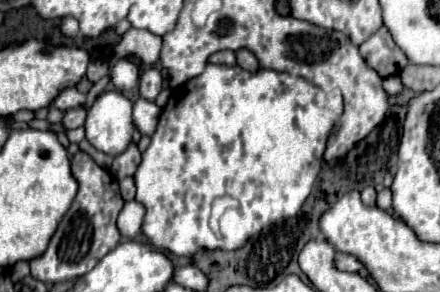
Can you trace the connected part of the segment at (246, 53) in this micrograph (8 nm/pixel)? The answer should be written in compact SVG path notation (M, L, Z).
M238 49L236 51L236 63L242 67L242 69L252 69L256 71L260 67L256 55L250 51L250 49Z

